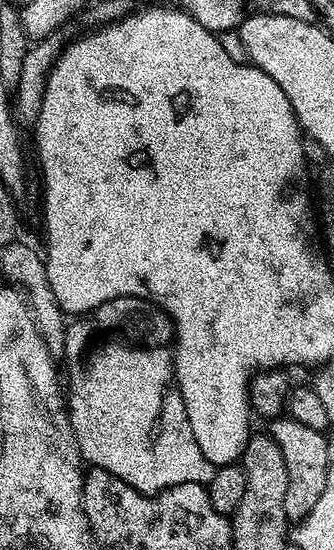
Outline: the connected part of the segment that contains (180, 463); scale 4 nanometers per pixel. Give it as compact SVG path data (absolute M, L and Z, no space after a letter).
M73 321L66 326L63 352L65 367L69 370L67 410L82 460L89 467L98 467L119 477L142 495L154 496L168 487L184 483L208 485L215 467L203 457L195 433L191 433L191 425L178 421L173 427L173 407L183 408L183 397L173 374L170 348L130 345L125 341L93 344L88 325L81 322L85 321Z

